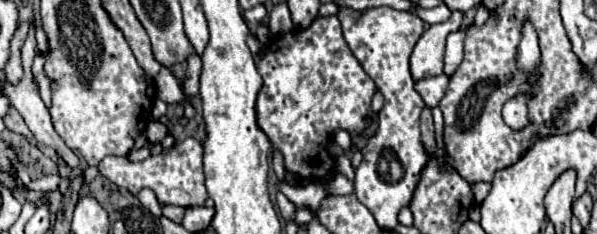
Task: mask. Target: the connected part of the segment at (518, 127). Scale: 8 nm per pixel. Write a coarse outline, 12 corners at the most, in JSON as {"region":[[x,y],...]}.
{"region":[[518,93],[504,103],[502,117],[514,131],[530,125],[530,93]]}

